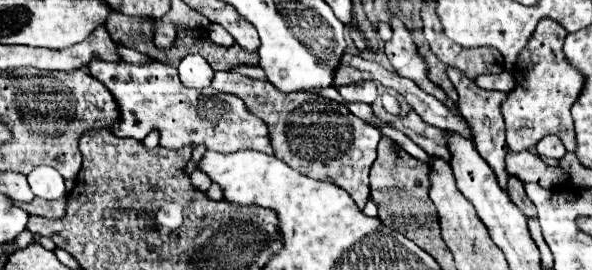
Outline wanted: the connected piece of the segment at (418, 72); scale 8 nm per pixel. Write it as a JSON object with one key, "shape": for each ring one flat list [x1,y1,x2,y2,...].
{"shape":[[395,16,391,20,391,28,393,28,393,38,389,42,385,42,385,54,391,62,391,66,395,68,395,72,399,76,405,76,405,78,413,80,427,94,433,94,435,98,441,98,445,102,445,106,449,106,449,110,457,110,455,102,449,102,449,98,445,98,445,92,439,90,439,86,431,82,427,62,419,54,407,26]]}

